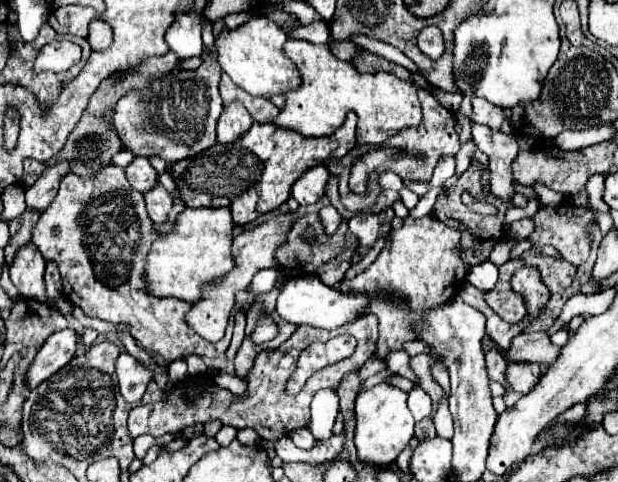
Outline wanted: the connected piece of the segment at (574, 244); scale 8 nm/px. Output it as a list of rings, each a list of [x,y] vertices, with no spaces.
[[[559,205],[559,207],[541,207],[537,215],[533,217],[537,223],[537,231],[529,237],[535,245],[553,245],[563,259],[567,259],[573,265],[581,265],[591,249],[591,239],[589,239],[589,227],[595,225],[595,213],[585,207],[575,207],[575,205]]]

